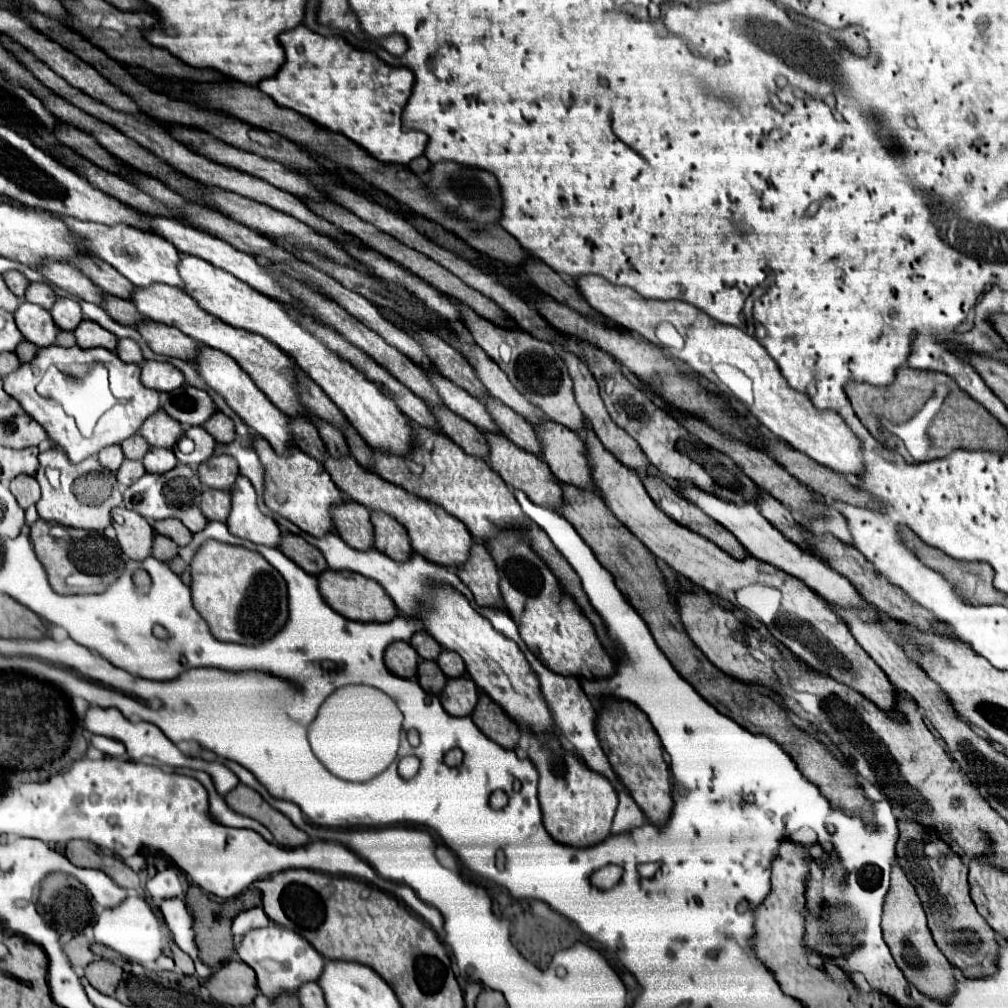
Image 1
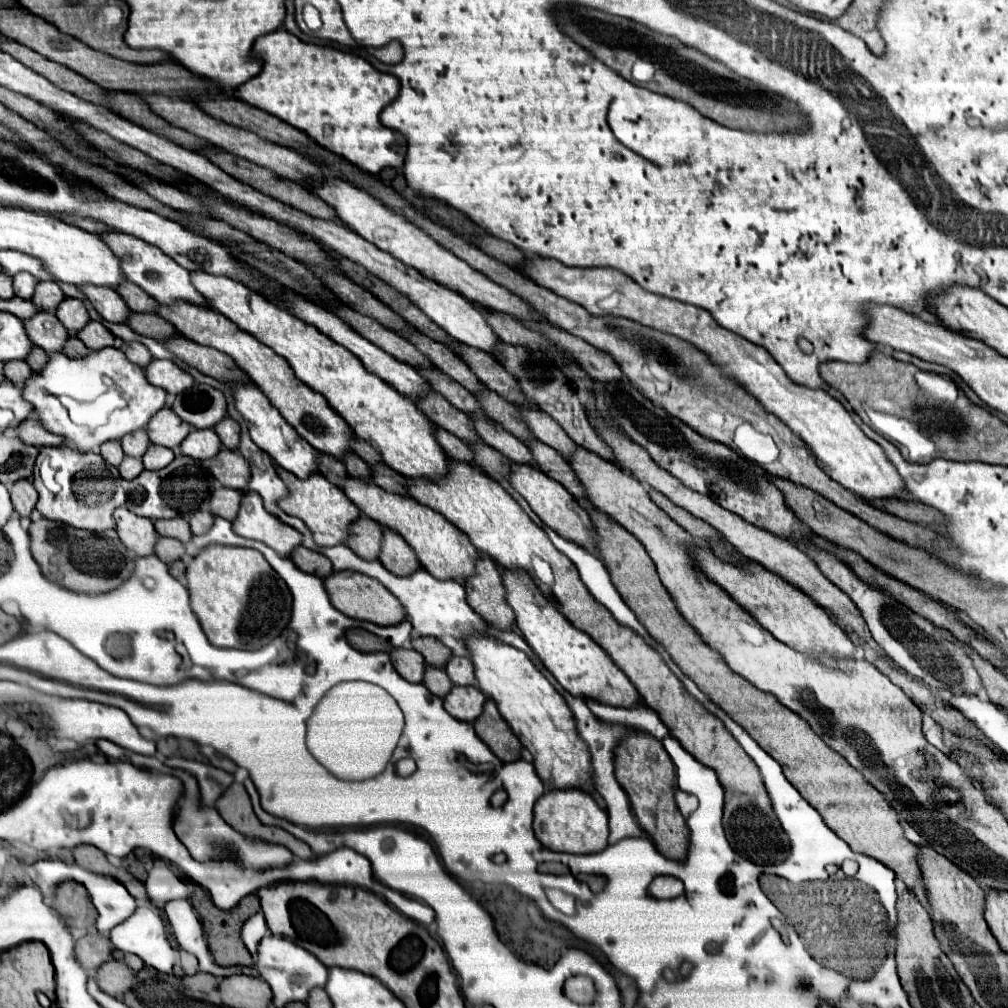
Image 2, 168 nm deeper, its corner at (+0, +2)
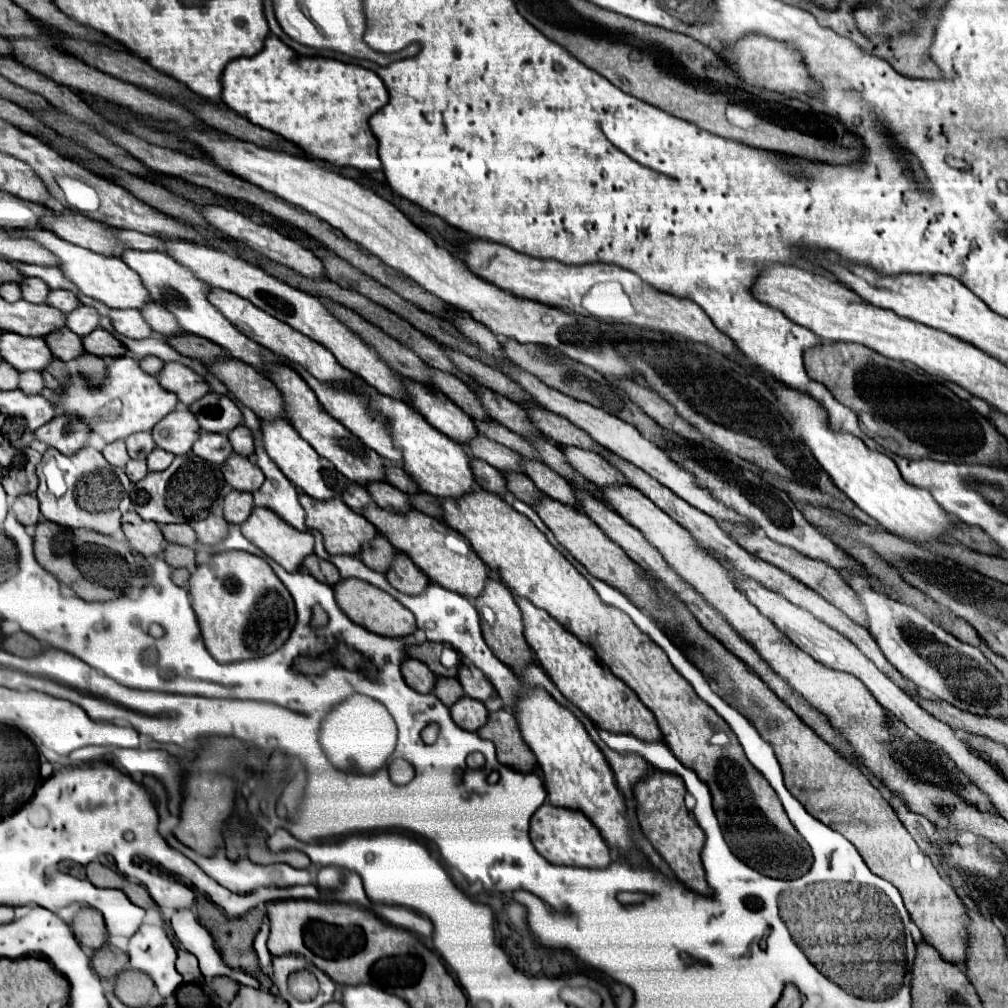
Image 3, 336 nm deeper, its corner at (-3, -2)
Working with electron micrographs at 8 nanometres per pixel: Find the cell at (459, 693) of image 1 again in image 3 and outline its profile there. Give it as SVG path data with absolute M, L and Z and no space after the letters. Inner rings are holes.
M468 696L460 698L452 708L450 708L450 714L452 714L452 720L468 730L468 732L476 732L478 728L482 728L482 724L486 724L488 720L488 712L484 708L484 704L480 704L478 700L472 700Z

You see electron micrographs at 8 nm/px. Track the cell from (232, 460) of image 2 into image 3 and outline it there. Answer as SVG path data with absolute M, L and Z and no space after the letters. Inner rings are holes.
M232 454L224 464L224 478L226 482L242 492L254 492L262 486L264 474L262 470L250 460L240 454Z

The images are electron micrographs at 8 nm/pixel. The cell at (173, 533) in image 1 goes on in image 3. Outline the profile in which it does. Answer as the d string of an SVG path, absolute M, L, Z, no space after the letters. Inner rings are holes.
M164 524L162 534L168 542L182 546L192 546L196 542L196 532L192 530L190 524Z

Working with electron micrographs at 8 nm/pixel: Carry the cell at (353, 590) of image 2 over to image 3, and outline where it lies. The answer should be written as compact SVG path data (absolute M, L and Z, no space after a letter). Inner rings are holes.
M346 578L340 580L334 586L334 594L336 594L336 602L338 606L344 610L344 614L364 626L366 630L374 632L374 634L382 634L382 636L390 636L390 638L402 638L408 634L414 634L416 624L414 624L414 614L408 612L398 600L394 600L390 594L382 592L380 588L374 588L372 584L366 584L364 580L356 580L356 578Z

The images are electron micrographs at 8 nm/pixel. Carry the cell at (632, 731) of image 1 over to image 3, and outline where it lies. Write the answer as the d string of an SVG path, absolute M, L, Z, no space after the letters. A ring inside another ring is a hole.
M652 772L642 782L638 782L638 786L634 788L634 794L638 800L636 816L640 822L640 828L644 836L652 842L656 852L668 862L668 866L676 872L678 880L686 884L686 888L690 888L696 894L712 896L714 892L706 882L702 860L700 860L700 852L702 852L706 836L704 836L704 830L698 826L698 822L692 818L692 814L688 812L688 808L684 806L686 788L682 778L674 774L664 774L664 772Z

